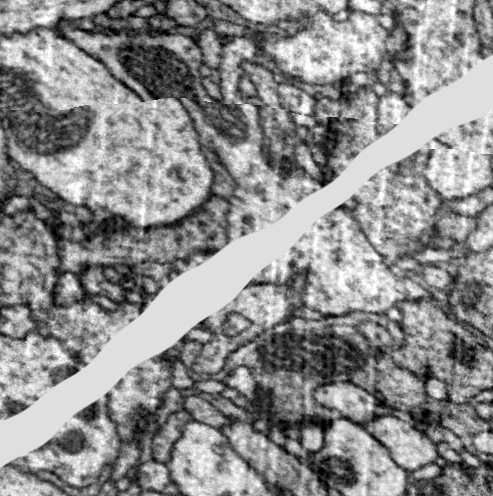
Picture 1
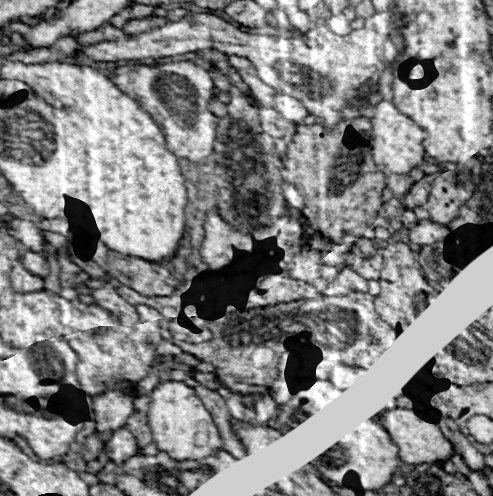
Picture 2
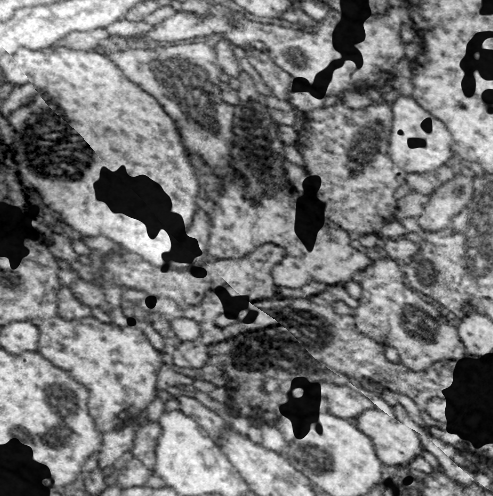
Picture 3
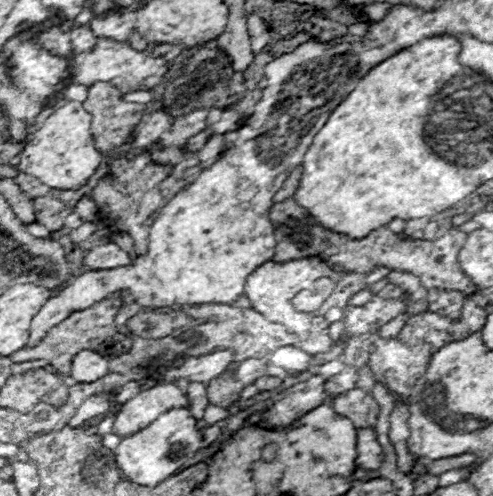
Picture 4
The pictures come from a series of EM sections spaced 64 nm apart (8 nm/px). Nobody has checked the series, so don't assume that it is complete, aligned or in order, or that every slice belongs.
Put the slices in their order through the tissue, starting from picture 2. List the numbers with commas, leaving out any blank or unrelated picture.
2, 3, 1, 4

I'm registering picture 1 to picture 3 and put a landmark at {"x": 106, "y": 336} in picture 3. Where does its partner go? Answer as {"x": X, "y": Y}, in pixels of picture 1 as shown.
{"x": 105, "y": 313}

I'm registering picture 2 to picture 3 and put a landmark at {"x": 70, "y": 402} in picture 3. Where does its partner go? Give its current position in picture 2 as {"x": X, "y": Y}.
{"x": 59, "y": 366}

